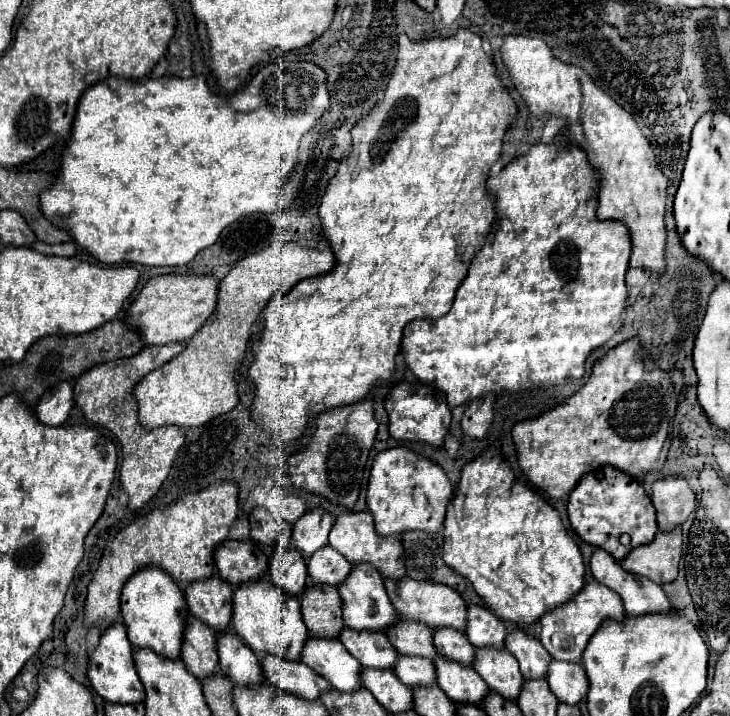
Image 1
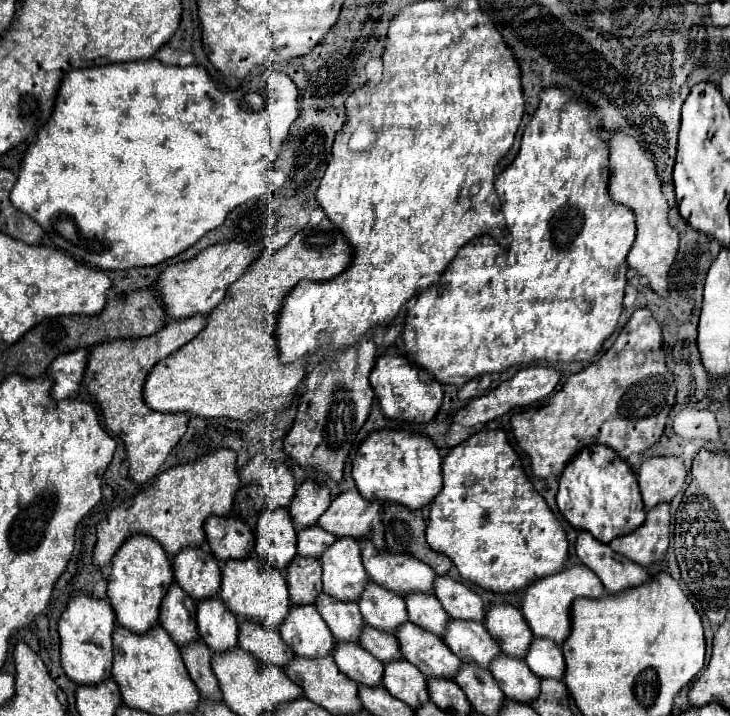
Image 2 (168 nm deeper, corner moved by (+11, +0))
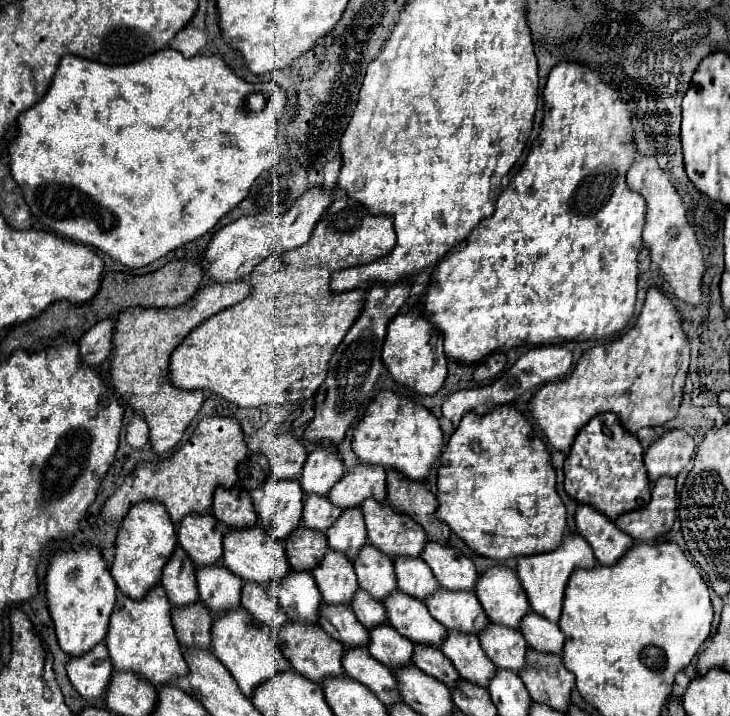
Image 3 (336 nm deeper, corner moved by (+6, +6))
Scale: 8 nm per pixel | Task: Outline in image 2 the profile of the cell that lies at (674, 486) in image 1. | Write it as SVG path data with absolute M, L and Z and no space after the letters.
M648 458L638 470L638 484L644 500L644 508L652 510L660 502L672 502L672 498L684 488L686 468L680 458Z

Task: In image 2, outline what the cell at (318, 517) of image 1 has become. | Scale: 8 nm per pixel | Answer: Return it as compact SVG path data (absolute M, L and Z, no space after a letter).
M306 480L298 488L288 512L290 512L296 528L302 530L302 528L314 526L318 522L318 518L328 510L330 502L332 502L332 498L330 498L328 488L320 488L320 486L316 486L316 482Z

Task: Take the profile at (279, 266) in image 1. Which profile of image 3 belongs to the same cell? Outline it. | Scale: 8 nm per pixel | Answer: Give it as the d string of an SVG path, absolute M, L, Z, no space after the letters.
M341 196L339 200L335 200L329 210L321 216L321 220L317 222L311 240L303 246L299 246L297 250L289 250L281 256L269 256L265 258L261 264L257 264L257 268L251 272L249 280L253 282L253 292L237 302L235 306L229 306L227 310L221 310L217 314L213 314L209 320L201 322L173 352L171 356L171 382L177 388L183 390L209 390L213 394L223 396L225 400L237 404L237 406L245 406L245 408L255 408L255 406L265 406L265 404L287 404L287 402L299 402L299 400L309 400L315 390L319 388L319 384L325 380L327 376L327 364L333 356L333 352L337 350L337 344L345 338L345 332L353 326L353 320L357 320L357 316L361 314L361 300L365 300L365 292L367 288L357 288L357 290L349 290L349 292L339 292L333 294L331 290L331 274L337 270L345 270L345 268L353 268L353 266L361 266L361 264L369 264L373 260L377 260L379 256L383 256L385 252L389 252L389 248L393 248L397 236L393 232L393 220L389 220L389 216L371 216L371 212L367 208L361 208L361 204L357 204L357 200L349 200L347 196Z

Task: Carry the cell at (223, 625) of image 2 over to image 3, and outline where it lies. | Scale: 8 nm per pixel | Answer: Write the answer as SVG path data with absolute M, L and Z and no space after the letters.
M221 564L217 568L197 568L199 598L211 610L211 614L221 614L223 610L237 608L241 602L241 580L229 576Z

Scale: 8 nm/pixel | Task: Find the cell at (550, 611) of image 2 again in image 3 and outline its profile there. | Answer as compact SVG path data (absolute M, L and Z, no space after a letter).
M567 534L559 548L553 552L537 554L537 556L523 556L517 560L517 576L527 592L531 610L545 616L551 622L559 622L561 608L563 608L563 592L567 586L567 580L575 568L593 568L597 564L591 546L587 540L579 534Z

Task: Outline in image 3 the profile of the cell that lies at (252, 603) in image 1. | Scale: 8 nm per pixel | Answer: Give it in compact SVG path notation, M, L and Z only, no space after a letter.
M259 524L239 528L239 530L231 528L225 534L225 540L223 540L223 558L221 558L221 562L233 574L237 574L239 578L253 580L253 582L263 584L263 586L269 586L277 578L283 578L283 576L289 574L289 562L287 562L283 546L277 540L273 540L269 536L269 532L265 532L265 528L261 528Z

